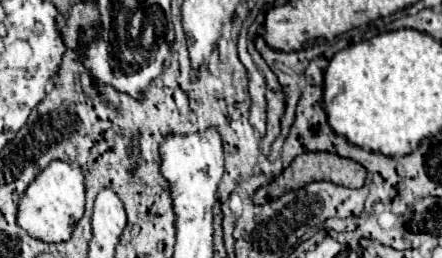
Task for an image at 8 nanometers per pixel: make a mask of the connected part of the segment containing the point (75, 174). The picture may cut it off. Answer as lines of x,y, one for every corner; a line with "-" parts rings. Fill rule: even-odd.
53,160
37,178
27,186
19,204
17,204
17,224
33,238
43,242
65,242
71,238
71,232
79,218
83,216
85,206
85,184
83,172
77,164

